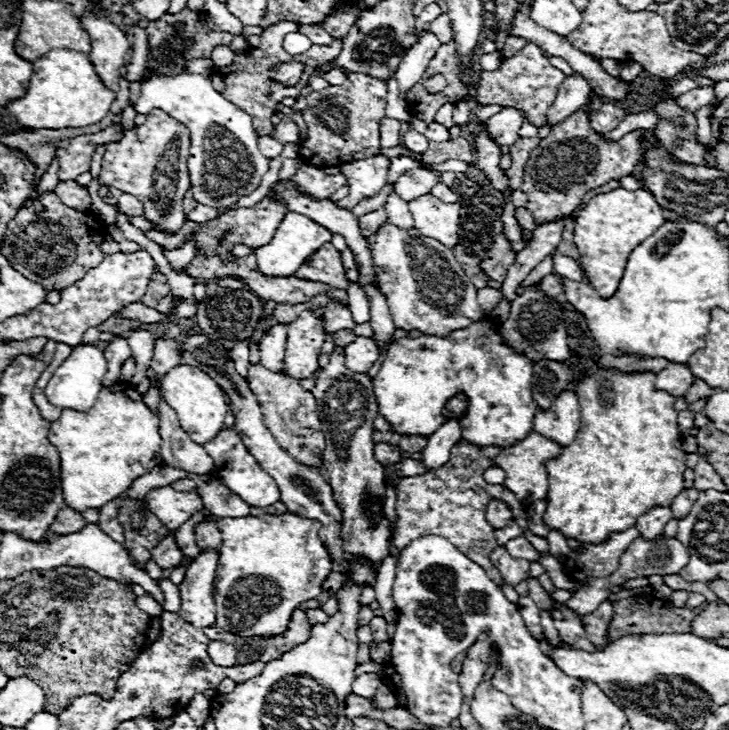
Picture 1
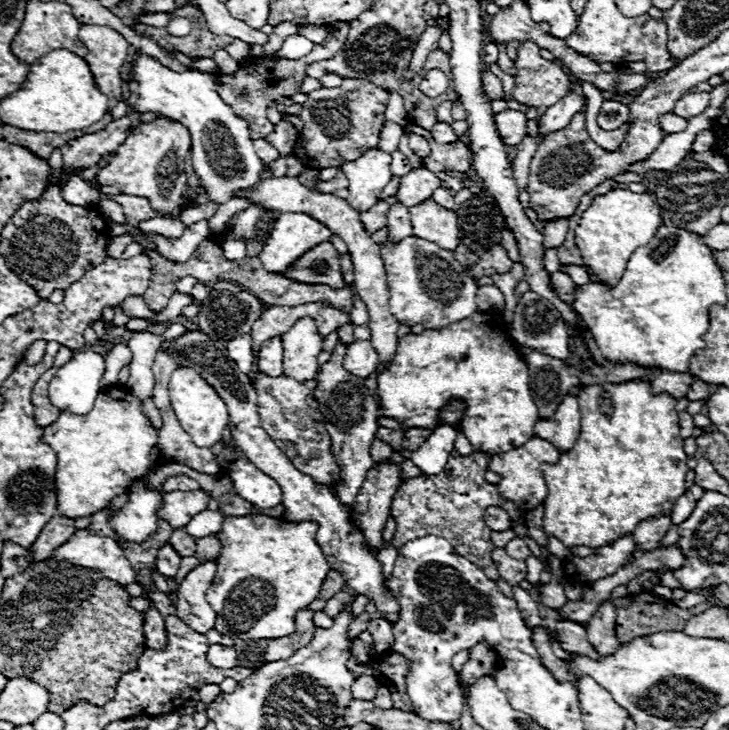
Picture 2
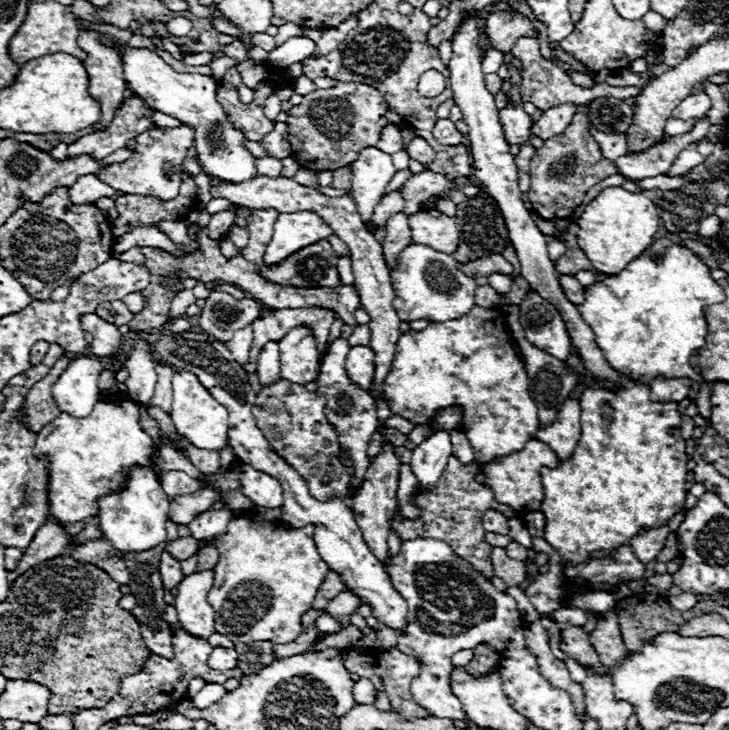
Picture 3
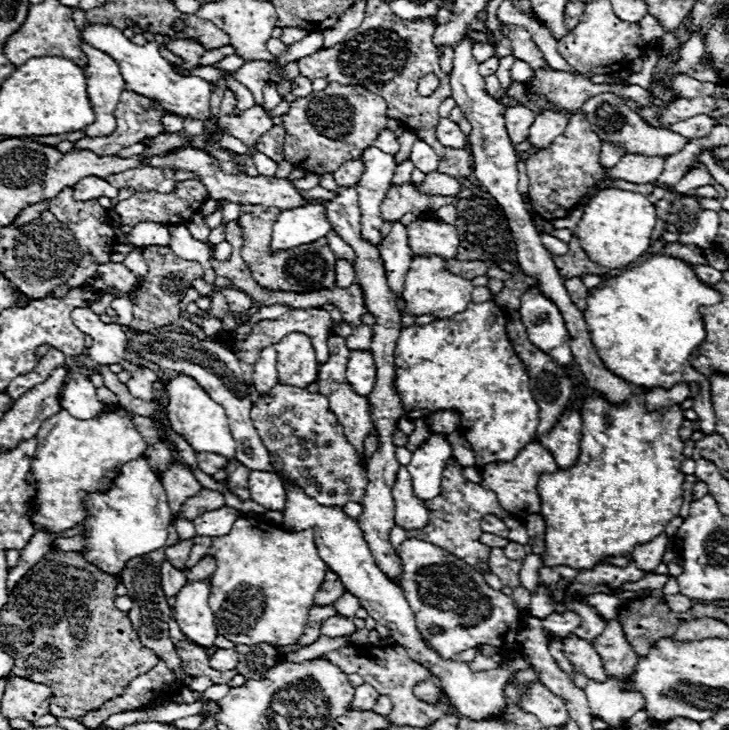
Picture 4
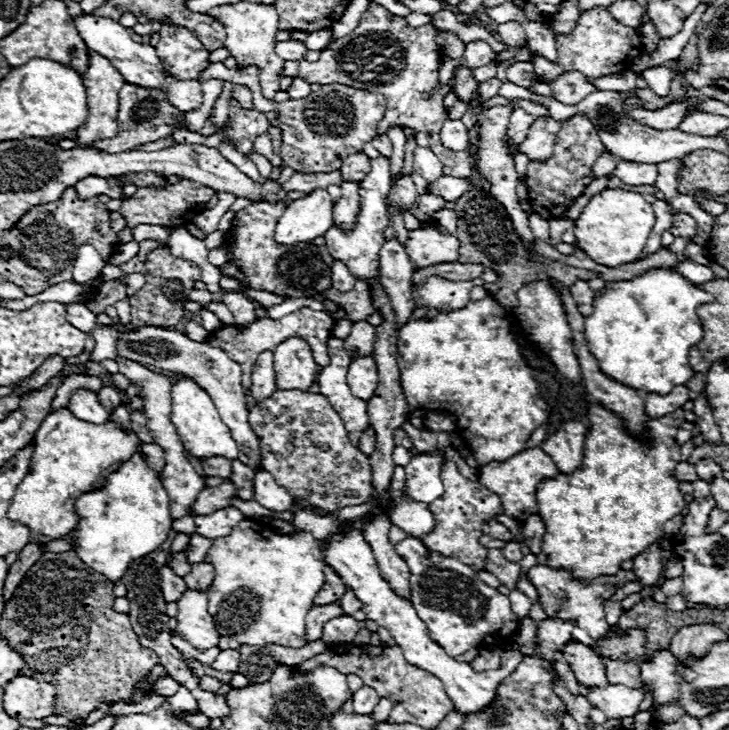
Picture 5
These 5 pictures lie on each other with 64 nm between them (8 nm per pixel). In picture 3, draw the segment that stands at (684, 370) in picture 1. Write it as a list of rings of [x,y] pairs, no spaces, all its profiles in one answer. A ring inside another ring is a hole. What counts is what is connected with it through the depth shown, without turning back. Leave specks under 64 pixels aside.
[[[654,380],[650,384],[652,402],[680,402],[688,398],[692,380]]]

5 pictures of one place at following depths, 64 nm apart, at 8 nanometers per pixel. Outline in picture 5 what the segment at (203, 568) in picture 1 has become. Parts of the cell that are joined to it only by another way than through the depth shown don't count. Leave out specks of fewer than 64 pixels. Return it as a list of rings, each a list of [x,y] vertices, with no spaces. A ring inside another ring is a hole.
[[[186,590],[178,600],[178,626],[176,632],[196,648],[214,648],[220,634],[214,628],[214,620],[208,614],[206,592]]]

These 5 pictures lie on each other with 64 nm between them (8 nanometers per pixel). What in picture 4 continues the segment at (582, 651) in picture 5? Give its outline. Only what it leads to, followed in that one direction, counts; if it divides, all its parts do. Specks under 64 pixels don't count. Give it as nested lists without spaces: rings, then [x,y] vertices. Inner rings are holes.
[[[572,632],[563,640],[562,645],[562,651],[578,674],[584,674],[588,680],[596,682],[606,680],[602,660],[591,643]]]

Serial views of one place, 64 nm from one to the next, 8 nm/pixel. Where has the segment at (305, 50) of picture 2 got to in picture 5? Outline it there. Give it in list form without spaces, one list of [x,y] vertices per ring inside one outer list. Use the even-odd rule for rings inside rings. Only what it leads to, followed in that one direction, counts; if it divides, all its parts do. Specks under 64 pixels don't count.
[[[324,28],[324,30],[318,30],[318,32],[310,32],[308,38],[304,40],[308,50],[324,50],[324,48],[330,46],[330,42],[332,42],[332,30],[330,28]]]

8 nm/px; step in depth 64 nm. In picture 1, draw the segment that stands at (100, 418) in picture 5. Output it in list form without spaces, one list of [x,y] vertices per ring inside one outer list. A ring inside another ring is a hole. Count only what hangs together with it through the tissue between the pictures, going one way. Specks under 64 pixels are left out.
[[[80,344],[80,348],[72,348],[72,356],[68,356],[68,360],[64,360],[60,368],[56,368],[52,380],[46,386],[46,398],[54,406],[86,412],[92,408],[96,396],[102,390],[104,374],[106,374],[106,358],[102,356],[102,352],[96,346]]]

